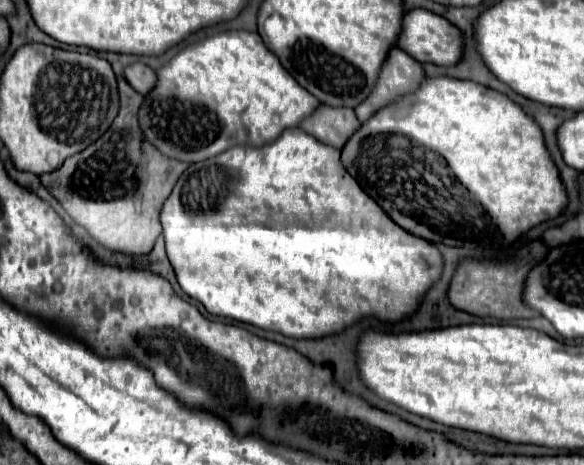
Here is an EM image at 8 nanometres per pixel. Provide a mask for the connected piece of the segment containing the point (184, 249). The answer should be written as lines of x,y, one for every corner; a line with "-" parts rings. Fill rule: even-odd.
287,128
279,134
269,144
263,146
233,146
225,150
223,154
191,164
181,178
177,180
173,192
169,198
163,202
159,210
159,220
163,226
163,238
165,238
165,248
167,256
171,260
171,266
175,270
177,282
187,292
187,296
199,300
205,310
213,316
223,316
223,318
233,318
239,322
253,324
263,330
273,330
281,332
291,338
319,338
327,336
333,332
343,330
345,326
353,324
361,316
379,316
381,320
399,320
401,316
409,314
413,308
419,306
421,296
429,290
429,286
439,280
441,276
441,254
423,238
417,238
403,230
399,224
395,224
375,200
371,200
347,172
343,172
343,166
339,164
339,150
331,148
317,138
309,136
307,132
299,128

